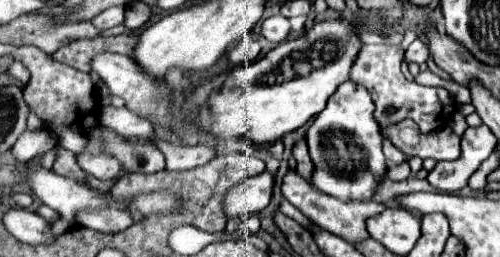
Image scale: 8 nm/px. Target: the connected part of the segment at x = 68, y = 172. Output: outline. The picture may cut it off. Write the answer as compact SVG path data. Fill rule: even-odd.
M58 146L58 154L56 154L56 160L54 160L54 170L60 172L62 176L72 176L74 180L84 180L86 182L86 174L76 164L76 156L70 150L64 150L62 146Z

